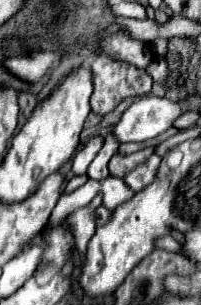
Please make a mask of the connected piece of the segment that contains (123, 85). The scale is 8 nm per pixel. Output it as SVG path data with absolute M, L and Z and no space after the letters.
M97 56L91 62L91 72L95 88L91 94L91 110L101 116L109 114L121 100L147 96L153 88L153 80L145 70L109 56Z

